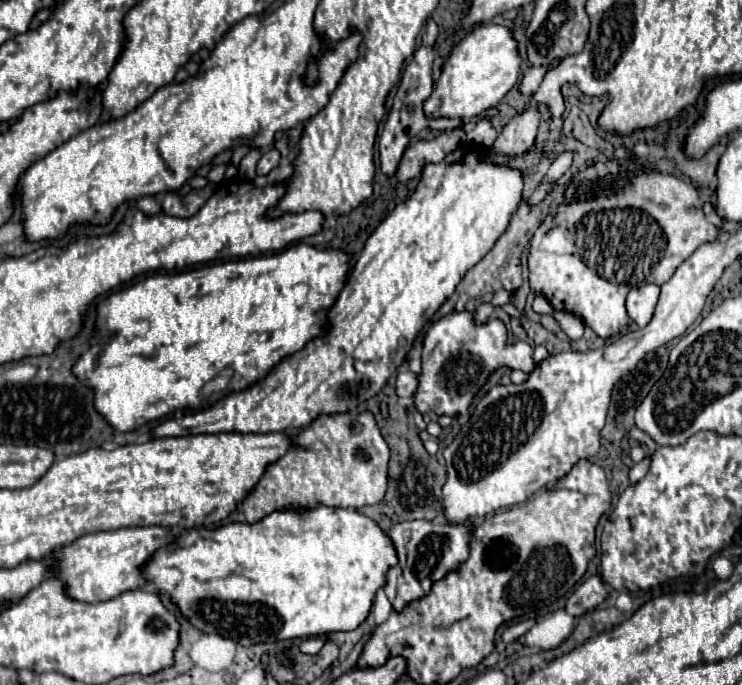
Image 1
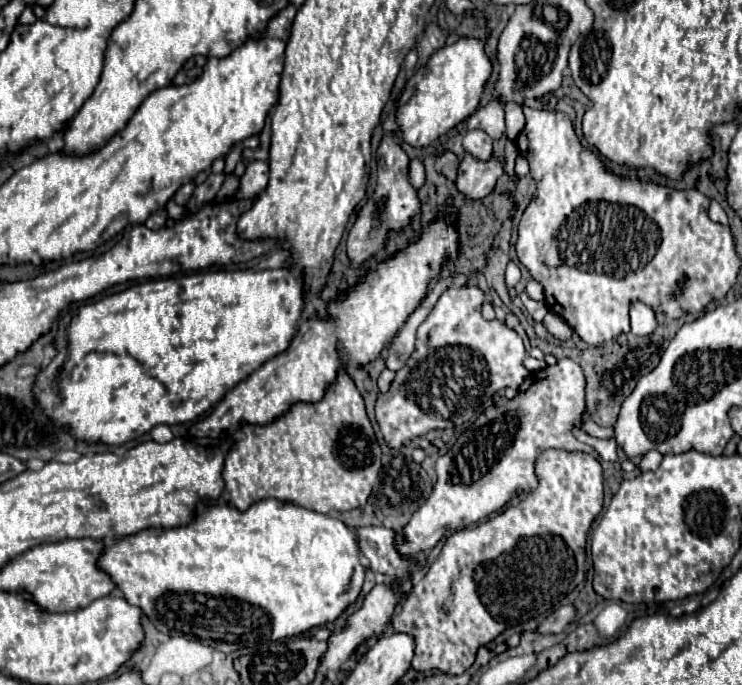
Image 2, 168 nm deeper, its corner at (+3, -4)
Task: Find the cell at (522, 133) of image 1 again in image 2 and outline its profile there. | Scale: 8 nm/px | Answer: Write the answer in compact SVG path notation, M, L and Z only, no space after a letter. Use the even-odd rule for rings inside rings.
M466 153L458 169L456 185L462 193L474 199L482 199L494 189L496 181L504 175L504 165L506 163L496 155L492 155L488 161L480 161L474 159L474 155Z

